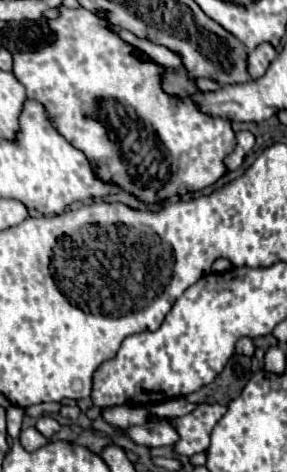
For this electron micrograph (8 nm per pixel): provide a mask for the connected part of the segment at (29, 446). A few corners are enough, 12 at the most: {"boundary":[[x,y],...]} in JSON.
{"boundary":[[34,427],[20,435],[26,451],[36,451],[48,443]]}

